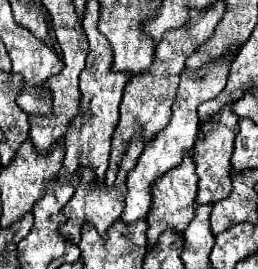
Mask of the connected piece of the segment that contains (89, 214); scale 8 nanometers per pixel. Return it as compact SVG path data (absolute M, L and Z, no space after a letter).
M130 142L130 150L126 152L126 158L122 158L122 164L120 164L120 172L118 172L118 178L116 178L116 184L114 184L114 190L106 190L104 184L96 184L94 182L94 174L92 172L84 172L82 176L82 182L78 184L74 196L70 198L70 202L62 208L62 214L66 216L66 222L62 226L58 226L60 234L70 242L70 244L78 244L80 242L80 230L84 226L84 222L90 222L98 234L102 238L106 238L106 230L120 218L122 210L124 210L124 198L128 194L128 188L126 188L126 178L128 178L128 172L136 166L138 162L138 154L142 154L144 146L142 142Z

